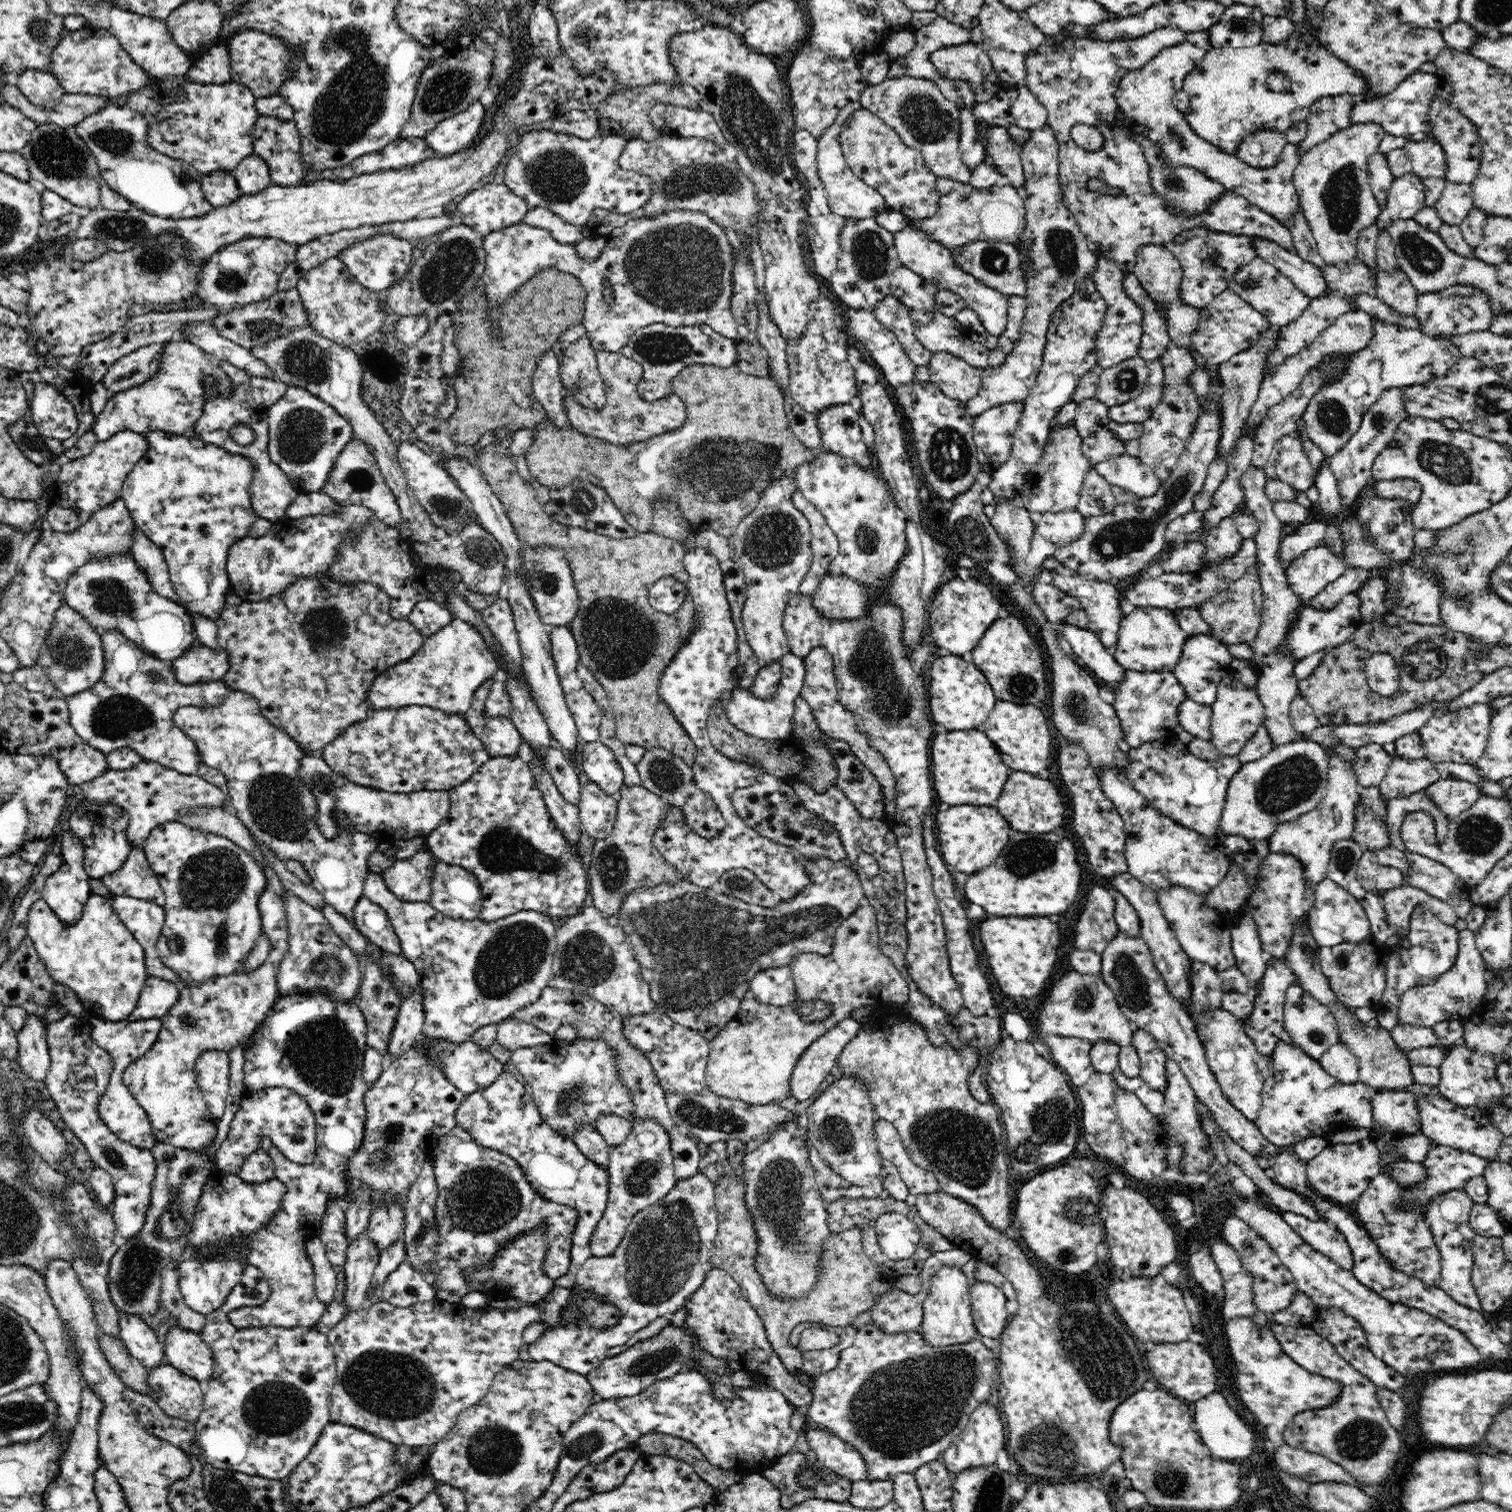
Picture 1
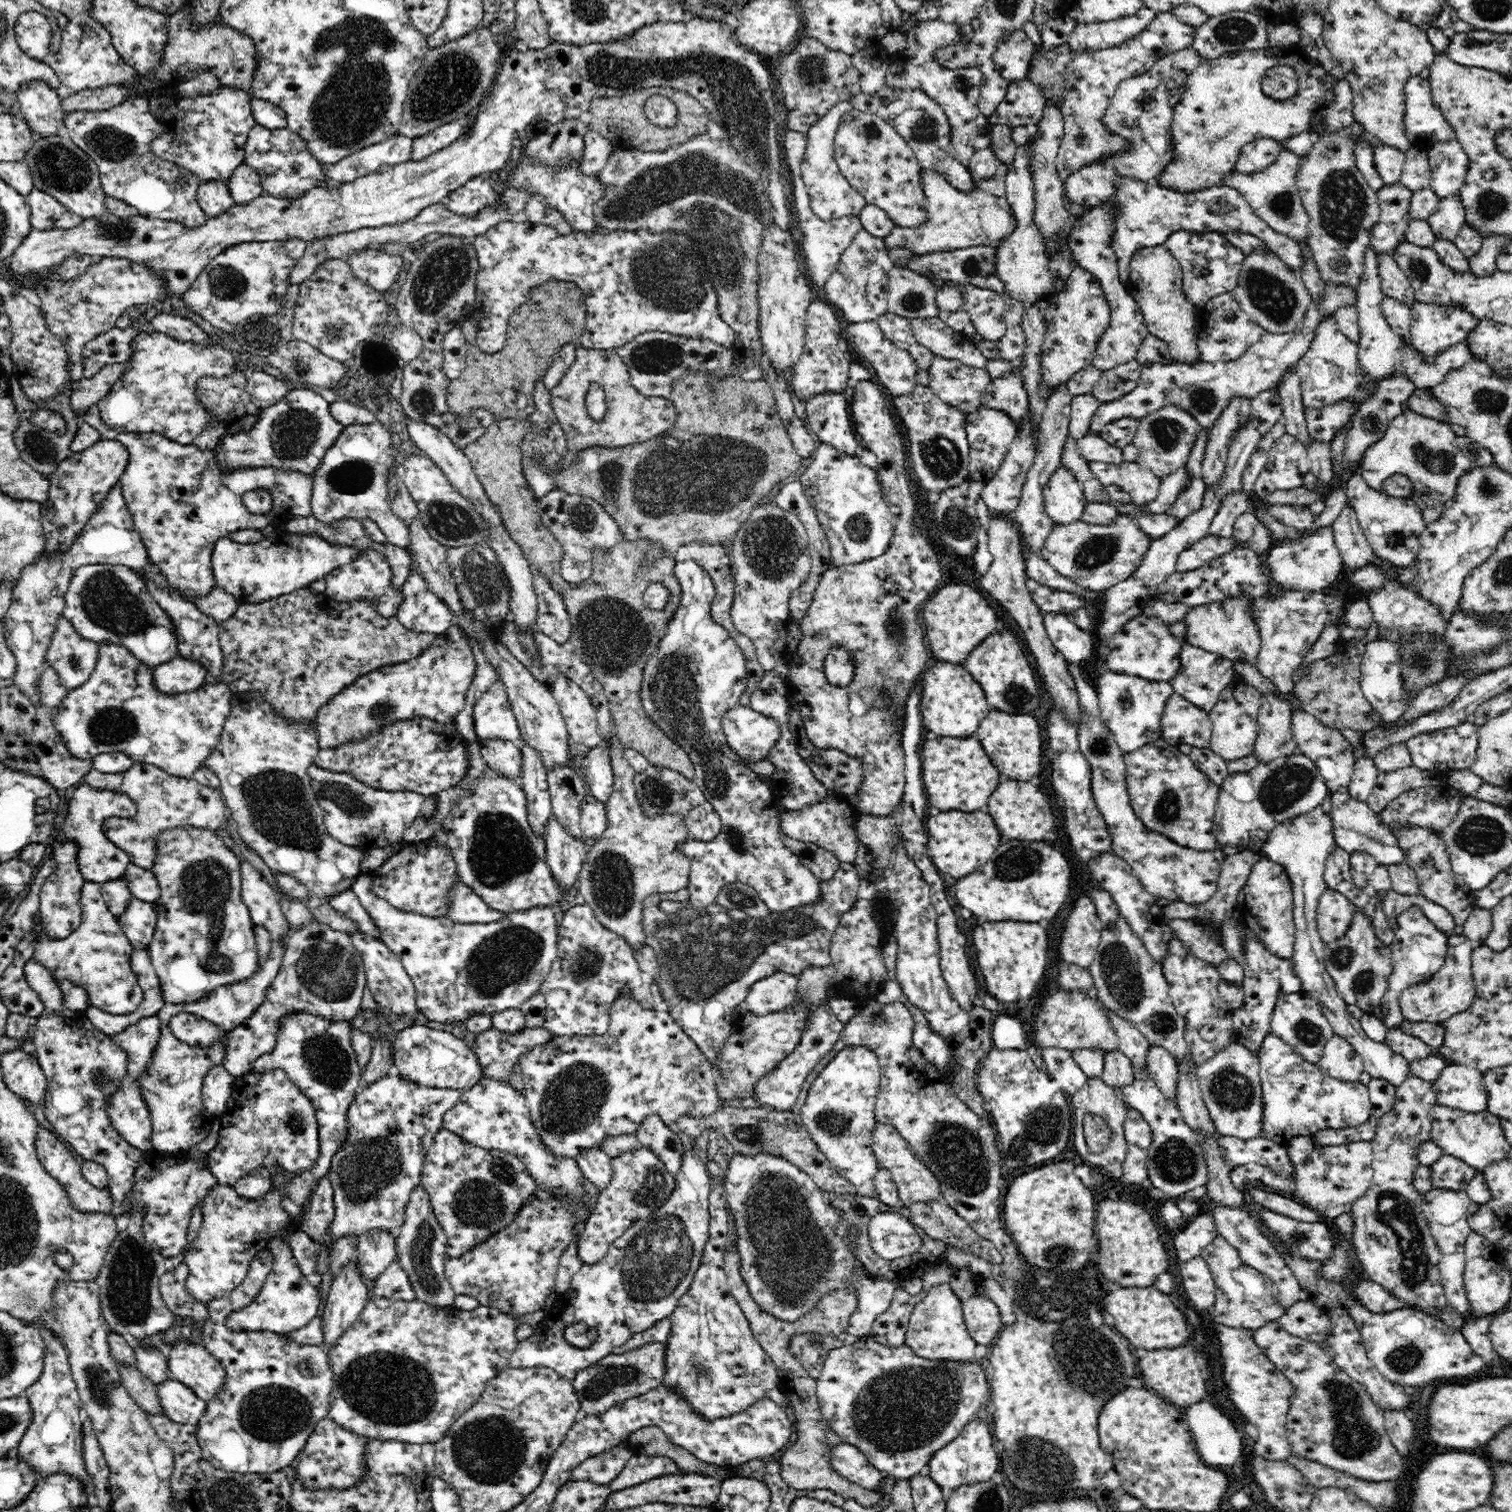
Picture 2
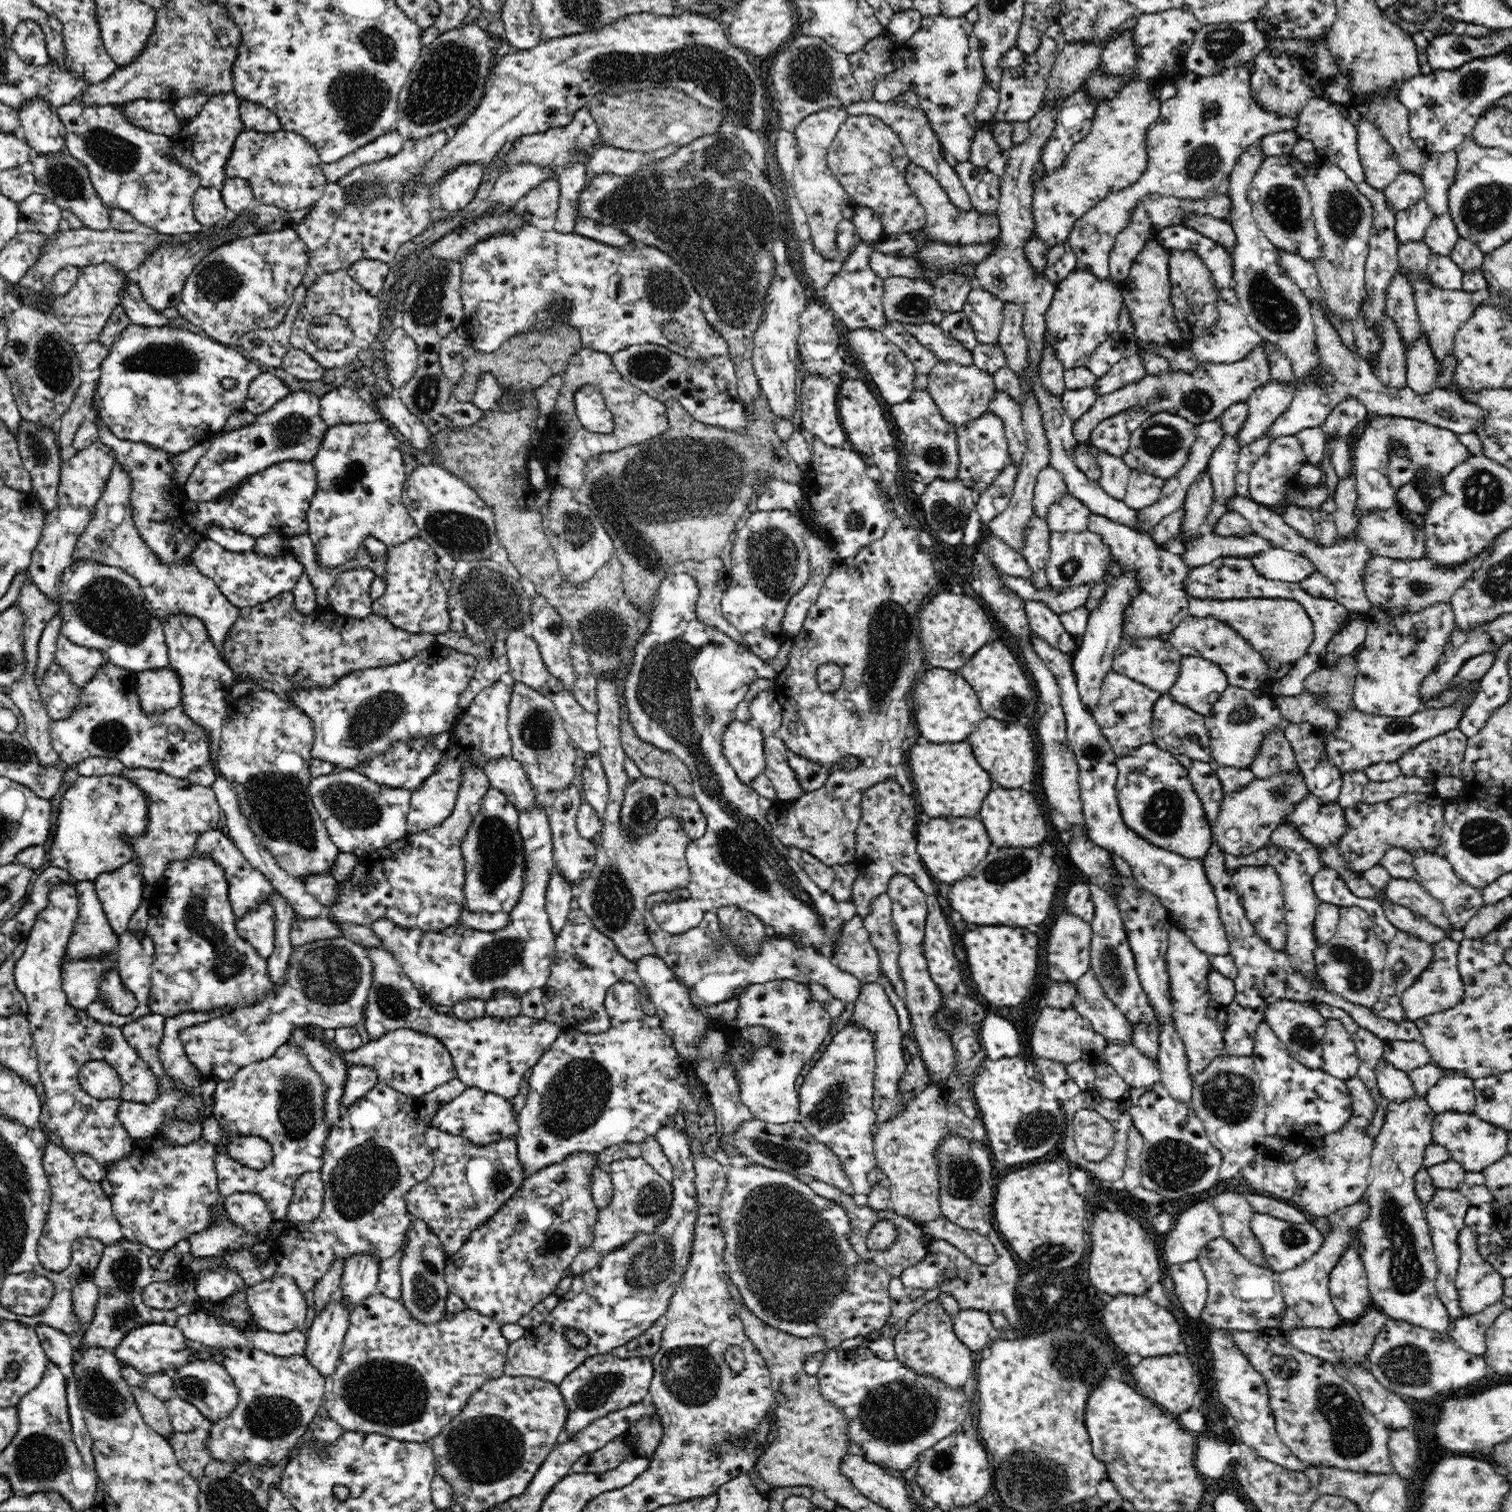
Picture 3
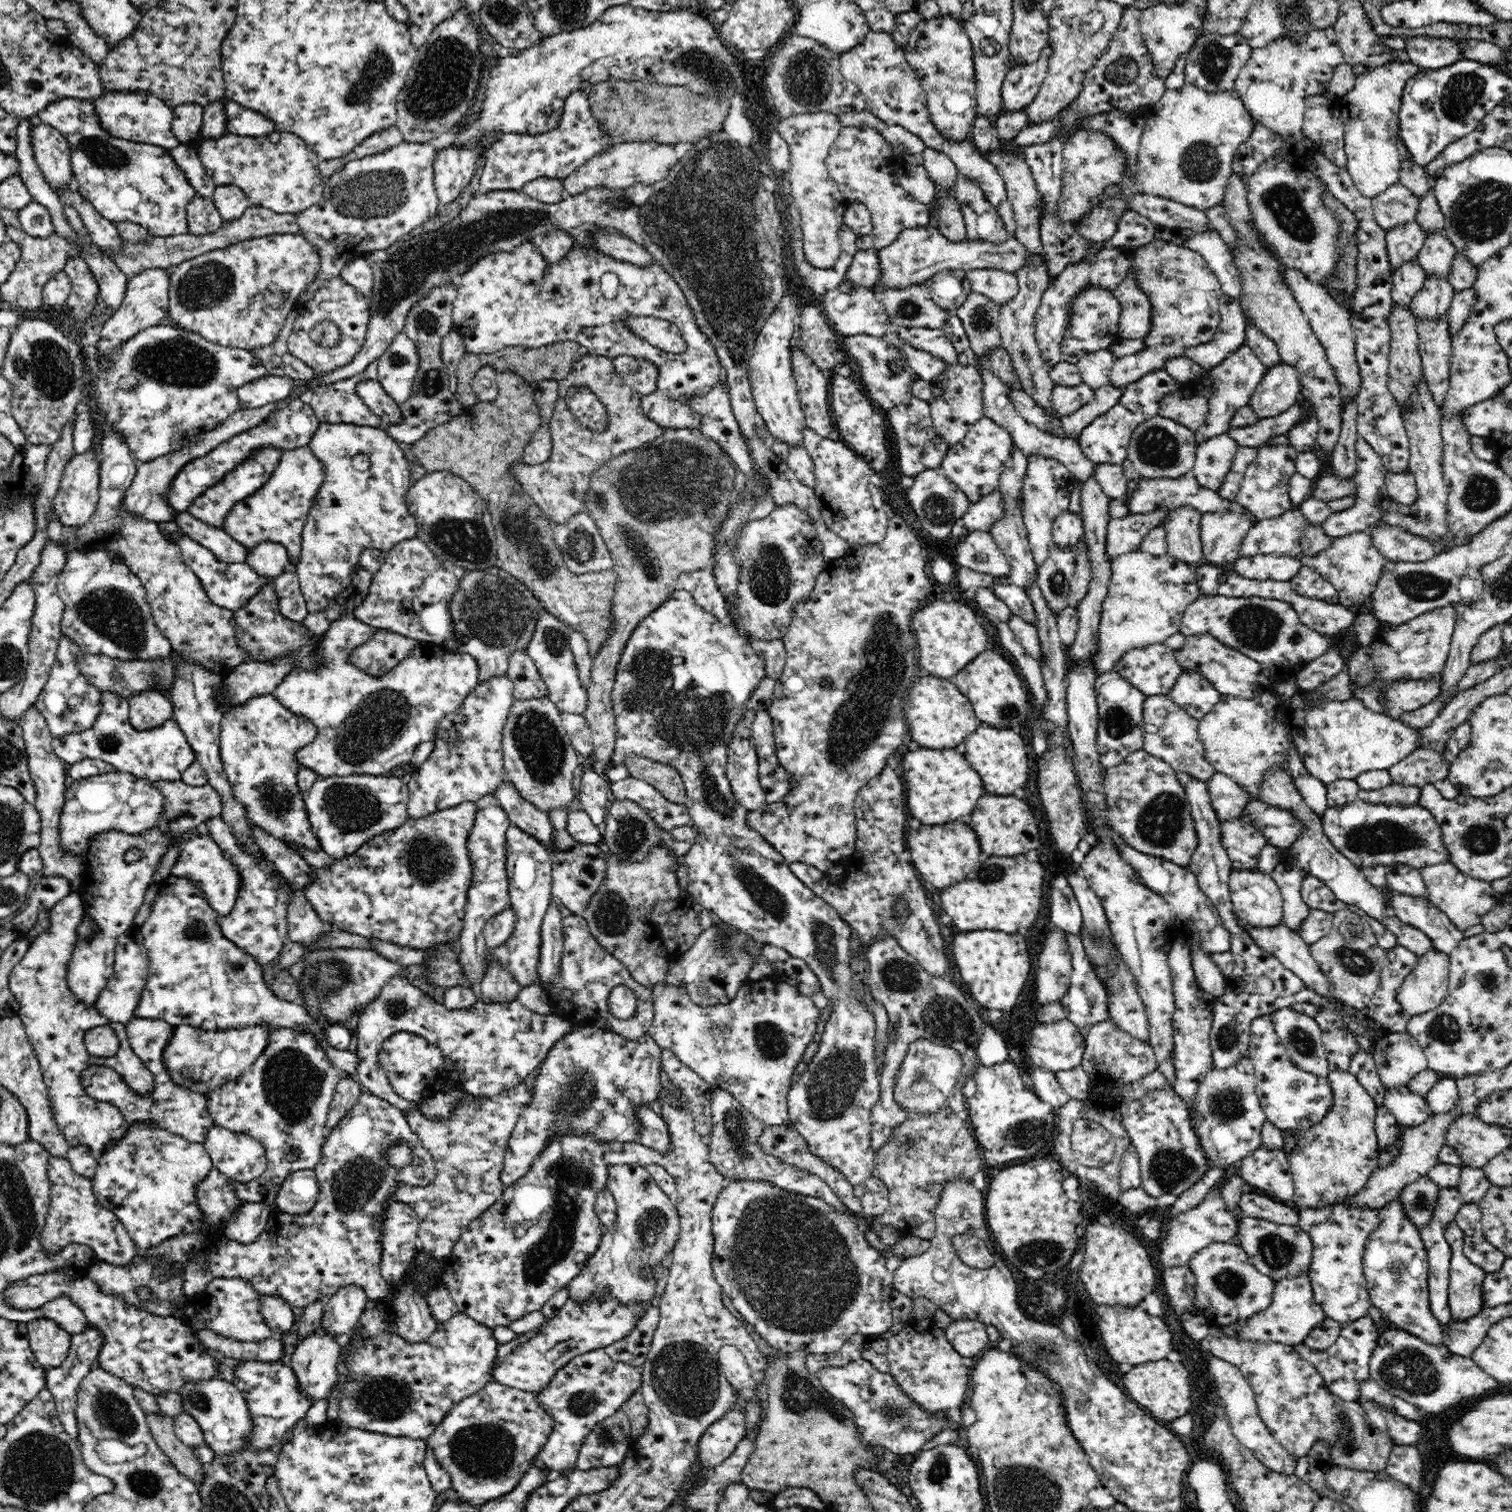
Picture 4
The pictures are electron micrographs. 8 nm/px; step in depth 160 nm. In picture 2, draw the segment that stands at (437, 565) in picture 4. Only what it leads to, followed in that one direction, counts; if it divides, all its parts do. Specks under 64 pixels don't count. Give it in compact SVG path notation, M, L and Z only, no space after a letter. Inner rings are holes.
M416 561L409 568L409 574L411 575L401 584L403 603L400 603L395 617L404 628L414 632L430 635L446 632L454 623L452 611L430 591Z

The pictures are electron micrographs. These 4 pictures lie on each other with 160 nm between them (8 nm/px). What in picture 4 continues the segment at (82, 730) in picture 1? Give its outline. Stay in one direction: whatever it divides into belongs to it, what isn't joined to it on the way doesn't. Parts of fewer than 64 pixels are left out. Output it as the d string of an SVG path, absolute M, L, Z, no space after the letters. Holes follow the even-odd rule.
M109 690L102 691L100 708L92 729L69 733L55 741L53 752L58 759L70 765L85 759L102 760L113 765L115 771L128 772L151 783L181 780L184 770L196 762L192 746L174 718L159 728L136 729L129 719L129 701Z

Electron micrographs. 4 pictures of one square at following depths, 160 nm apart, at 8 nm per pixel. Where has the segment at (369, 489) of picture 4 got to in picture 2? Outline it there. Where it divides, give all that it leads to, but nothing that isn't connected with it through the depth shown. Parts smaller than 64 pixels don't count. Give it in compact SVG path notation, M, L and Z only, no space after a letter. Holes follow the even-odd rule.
M377 420L370 424L354 423L345 426L313 475L311 514L314 518L332 527L331 523L340 523L342 518L362 522L367 517L376 522L388 543L408 547L409 529L392 512L388 499L388 470L398 463L394 454L390 431L382 422Z

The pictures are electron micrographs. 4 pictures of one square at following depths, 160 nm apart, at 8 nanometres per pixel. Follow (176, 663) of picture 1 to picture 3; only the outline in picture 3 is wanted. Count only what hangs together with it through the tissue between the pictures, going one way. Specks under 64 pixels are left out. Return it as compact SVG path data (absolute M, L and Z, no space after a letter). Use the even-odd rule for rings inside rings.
M167 666L139 672L136 690L144 712L166 712L181 706L182 680L174 668Z

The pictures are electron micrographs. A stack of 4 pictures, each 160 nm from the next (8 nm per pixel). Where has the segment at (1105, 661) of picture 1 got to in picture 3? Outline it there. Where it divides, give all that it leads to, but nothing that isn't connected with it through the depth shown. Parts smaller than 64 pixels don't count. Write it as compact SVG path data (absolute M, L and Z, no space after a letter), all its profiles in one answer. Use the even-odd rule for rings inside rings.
M1024 601L1024 612L1027 616L1031 632L1042 637L1048 644L1061 650L1067 655L1072 655L1077 649L1078 636L1072 636L1060 622L1056 614L1042 601Z

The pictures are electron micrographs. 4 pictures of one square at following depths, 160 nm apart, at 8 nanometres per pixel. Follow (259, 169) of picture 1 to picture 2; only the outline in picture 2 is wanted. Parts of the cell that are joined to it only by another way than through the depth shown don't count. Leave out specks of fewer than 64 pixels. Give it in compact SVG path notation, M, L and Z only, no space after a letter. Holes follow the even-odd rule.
M244 162L236 167L226 183L235 204L248 204L250 200L265 193L259 173Z

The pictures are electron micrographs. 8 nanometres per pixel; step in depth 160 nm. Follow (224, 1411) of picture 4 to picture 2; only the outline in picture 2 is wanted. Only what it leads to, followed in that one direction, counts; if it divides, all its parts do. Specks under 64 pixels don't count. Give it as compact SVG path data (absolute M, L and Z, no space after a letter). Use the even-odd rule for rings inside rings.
M175 1336L168 1366L170 1376L184 1383L207 1403L224 1384L225 1370L220 1361L204 1346L184 1342Z

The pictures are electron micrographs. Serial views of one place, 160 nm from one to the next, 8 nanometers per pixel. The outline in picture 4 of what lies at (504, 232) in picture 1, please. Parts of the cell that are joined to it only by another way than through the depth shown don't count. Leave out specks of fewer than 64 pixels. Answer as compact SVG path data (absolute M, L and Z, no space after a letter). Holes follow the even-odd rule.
M526 240L520 247L514 248L511 252L498 252L489 254L488 257L482 257L472 266L468 266L465 274L461 277L461 282L457 286L457 297L453 302L453 320L454 330L462 336L465 349L467 352L472 354L478 354L481 356L490 355L493 352L498 352L506 347L510 346L522 346L525 348L541 348L546 346L552 346L557 344L559 341L570 341L573 340L578 344L581 344L590 355L594 356L607 356L614 359L616 356L636 356L643 357L644 360L650 360L652 364L659 368L659 379L656 384L656 392L652 392L651 395L642 395L641 404L643 405L643 411L647 413L647 416L651 420L654 420L656 424L666 428L695 428L701 430L700 416L696 414L696 411L692 410L692 407L688 406L686 400L690 396L698 397L704 396L715 388L720 382L723 376L723 370L719 363L719 358L715 348L712 346L708 336L706 336L696 323L696 316L692 313L692 308L688 305L686 294L680 289L680 286L671 274L668 274L667 269L664 266L654 262L648 266L638 266L630 263L624 263L618 261L608 254L600 253L600 250L596 248L584 249L584 246L570 247L568 255L564 256L562 260L558 261L556 265L548 265L547 258L544 258L543 254L540 253L540 249L536 249L536 245L532 240ZM632 316L644 317L654 316L655 318L672 322L679 328L680 334L683 336L683 341L687 346L687 349L680 354L674 354L670 352L664 352L655 346L652 346L648 341L642 340L639 336L636 336L634 332L631 332L631 328L628 328L627 319L631 319Z

